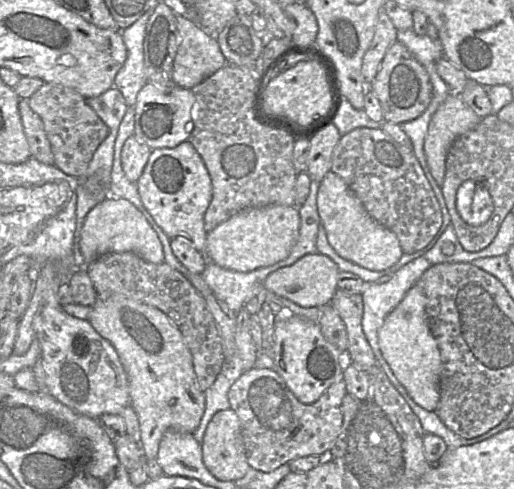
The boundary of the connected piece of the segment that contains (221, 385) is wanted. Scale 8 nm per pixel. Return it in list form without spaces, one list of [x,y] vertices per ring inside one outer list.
[[[225,361],[221,372],[218,374],[214,384],[204,392],[205,411],[199,426],[193,433],[194,438],[202,444],[205,431],[212,417],[219,411],[231,408],[228,393],[235,381],[226,375]]]

